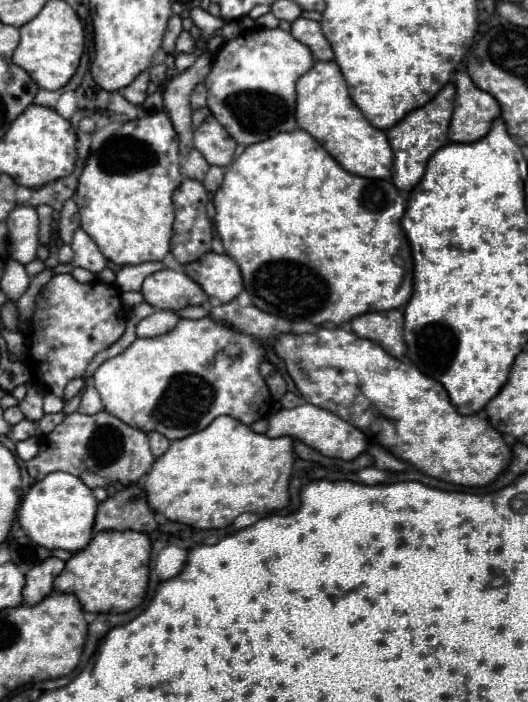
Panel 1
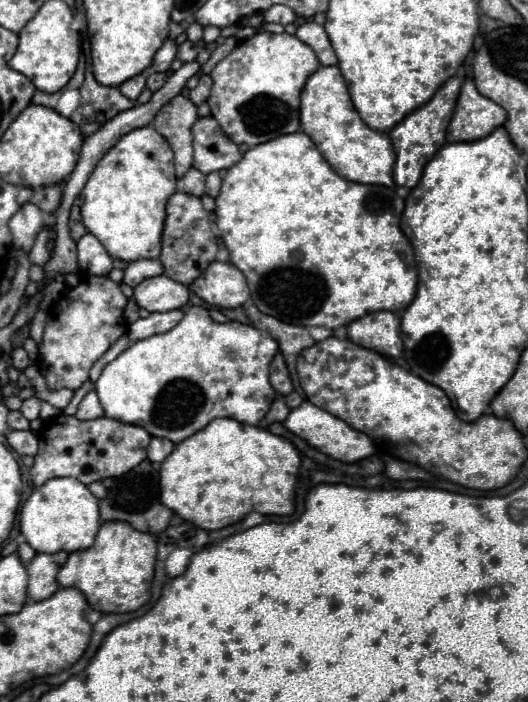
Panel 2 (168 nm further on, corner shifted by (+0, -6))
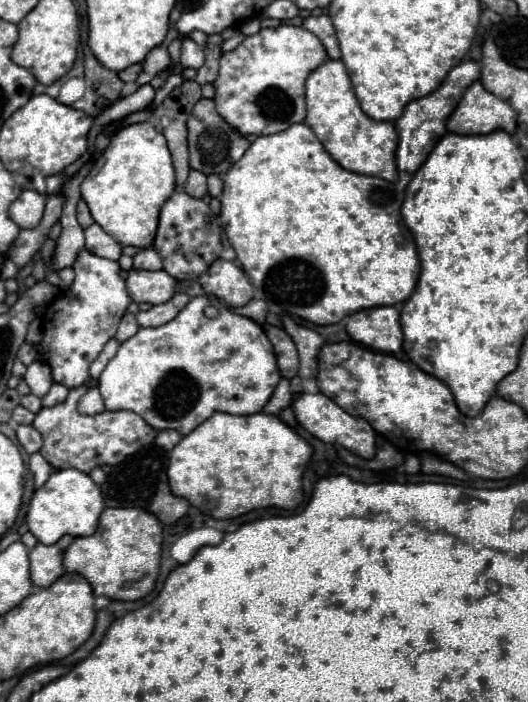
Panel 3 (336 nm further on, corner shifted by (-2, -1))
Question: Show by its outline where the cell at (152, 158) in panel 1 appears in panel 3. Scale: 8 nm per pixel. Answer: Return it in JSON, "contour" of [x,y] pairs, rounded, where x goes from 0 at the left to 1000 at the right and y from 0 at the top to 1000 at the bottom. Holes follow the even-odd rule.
{"contour":[[[254,175],[235,184],[227,184],[201,215],[193,218],[193,226],[182,229],[167,252],[159,255],[155,266],[155,283],[170,295],[174,312],[227,349],[250,349],[261,355],[284,352],[292,346],[292,335],[299,326],[299,306],[307,289],[326,278],[330,272],[330,238],[326,238],[326,224],[314,207],[314,198],[303,187],[292,184],[288,175]]]}

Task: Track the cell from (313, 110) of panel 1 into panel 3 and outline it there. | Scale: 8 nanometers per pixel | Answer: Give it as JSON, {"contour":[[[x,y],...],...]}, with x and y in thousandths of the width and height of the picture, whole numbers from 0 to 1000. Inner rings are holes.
{"contour":[[[621,84],[583,107],[580,150],[583,164],[576,175],[598,189],[614,212],[640,235],[682,249],[720,252],[731,258],[754,255],[754,241],[746,232],[746,215],[754,209],[748,178],[735,172],[708,172],[682,155],[648,87]]]}

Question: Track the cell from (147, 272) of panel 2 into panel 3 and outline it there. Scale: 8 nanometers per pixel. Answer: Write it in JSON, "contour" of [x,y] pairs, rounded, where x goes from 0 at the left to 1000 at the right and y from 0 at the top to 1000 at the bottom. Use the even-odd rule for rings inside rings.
{"contour":[[[280,352],[280,355],[269,355],[254,363],[254,383],[280,383],[280,386],[299,386],[307,383],[307,369],[303,363]]]}

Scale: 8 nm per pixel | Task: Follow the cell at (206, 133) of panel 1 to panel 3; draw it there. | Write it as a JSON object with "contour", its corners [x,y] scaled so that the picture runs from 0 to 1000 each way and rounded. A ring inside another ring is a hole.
{"contour":[[[379,141],[367,150],[364,164],[356,167],[356,209],[360,209],[360,238],[371,244],[383,244],[390,249],[409,246],[424,249],[470,212],[470,198],[443,187],[405,155],[402,141]]]}

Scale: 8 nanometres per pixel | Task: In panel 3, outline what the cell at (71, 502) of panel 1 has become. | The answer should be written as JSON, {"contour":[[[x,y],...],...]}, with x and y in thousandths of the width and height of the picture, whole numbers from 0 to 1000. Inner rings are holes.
{"contour":[[[117,668],[117,671],[102,671],[95,682],[76,697],[64,699],[49,731],[49,748],[53,756],[76,774],[95,776],[121,762],[136,762],[136,765],[178,762],[193,725],[197,725],[197,714],[189,694],[155,671]]]}

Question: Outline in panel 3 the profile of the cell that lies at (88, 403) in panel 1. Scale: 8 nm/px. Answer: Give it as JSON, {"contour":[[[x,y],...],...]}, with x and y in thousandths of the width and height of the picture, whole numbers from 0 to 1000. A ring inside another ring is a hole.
{"contour":[[[174,551],[152,571],[148,571],[148,585],[155,591],[186,591],[197,585],[197,571],[186,557],[186,551]]]}

